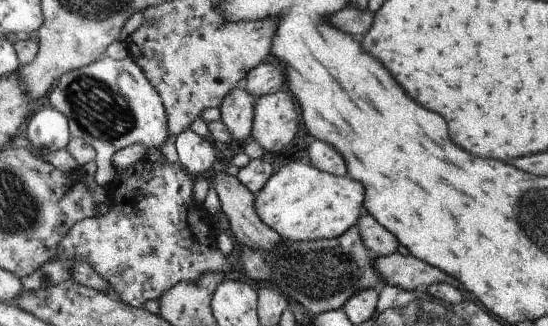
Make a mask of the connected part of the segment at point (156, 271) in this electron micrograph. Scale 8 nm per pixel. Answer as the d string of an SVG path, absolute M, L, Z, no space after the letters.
M138 160L136 163L130 165L130 167L119 168L115 167L115 175L111 182L107 186L108 201L103 206L103 211L100 211L100 215L92 216L86 220L79 221L78 224L73 225L70 232L66 237L62 239L60 243L59 255L55 257L55 260L50 260L44 263L43 267L32 272L30 276L26 276L21 279L23 289L26 292L35 292L38 290L45 290L52 286L58 285L63 281L72 279L74 273L73 262L86 262L88 265L94 267L94 269L108 282L111 286L108 293L122 300L126 305L131 305L136 308L143 308L146 301L150 299L160 299L164 292L175 287L180 282L195 282L198 281L204 274L210 272L220 272L224 274L230 271L230 265L232 261L228 261L228 257L224 255L224 249L220 249L220 241L216 240L217 235L220 233L216 229L216 225L213 224L212 215L210 215L204 208L204 205L196 203L196 176L188 173L187 169L180 163L173 164L168 160L163 161L151 161L151 160Z

